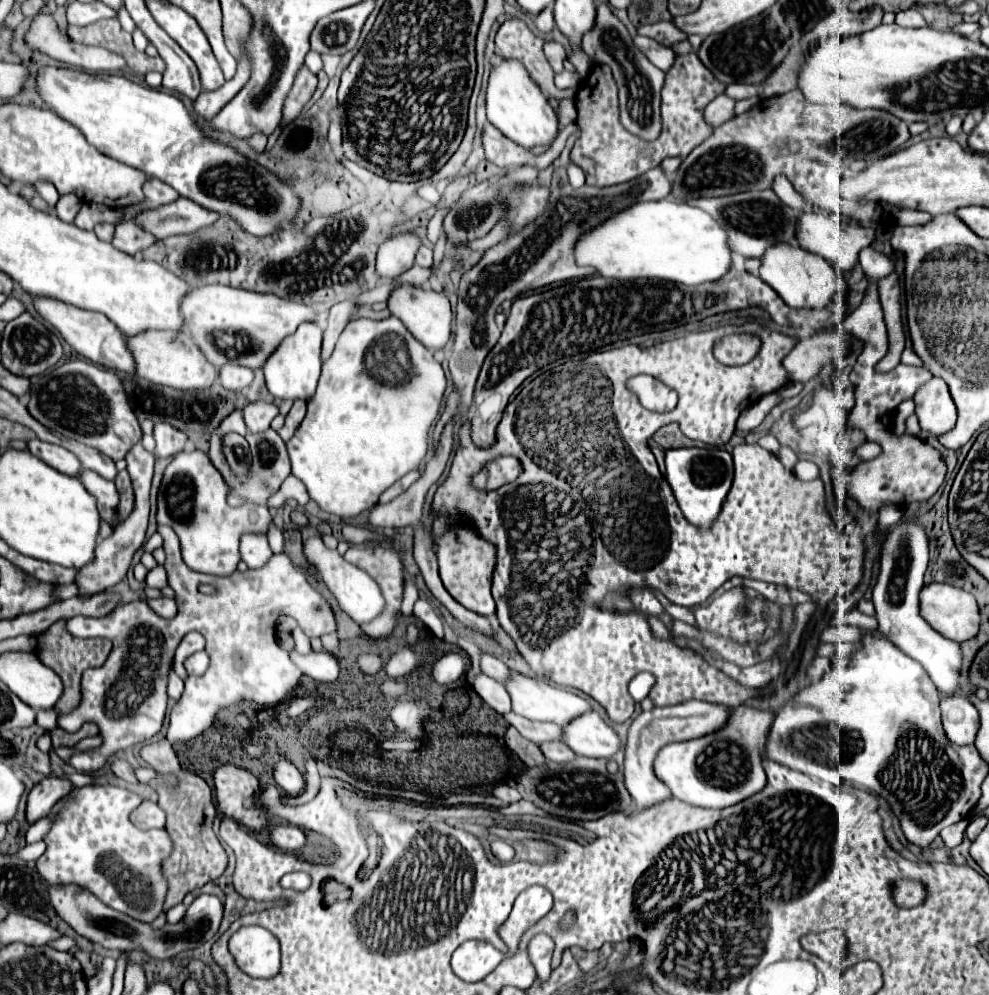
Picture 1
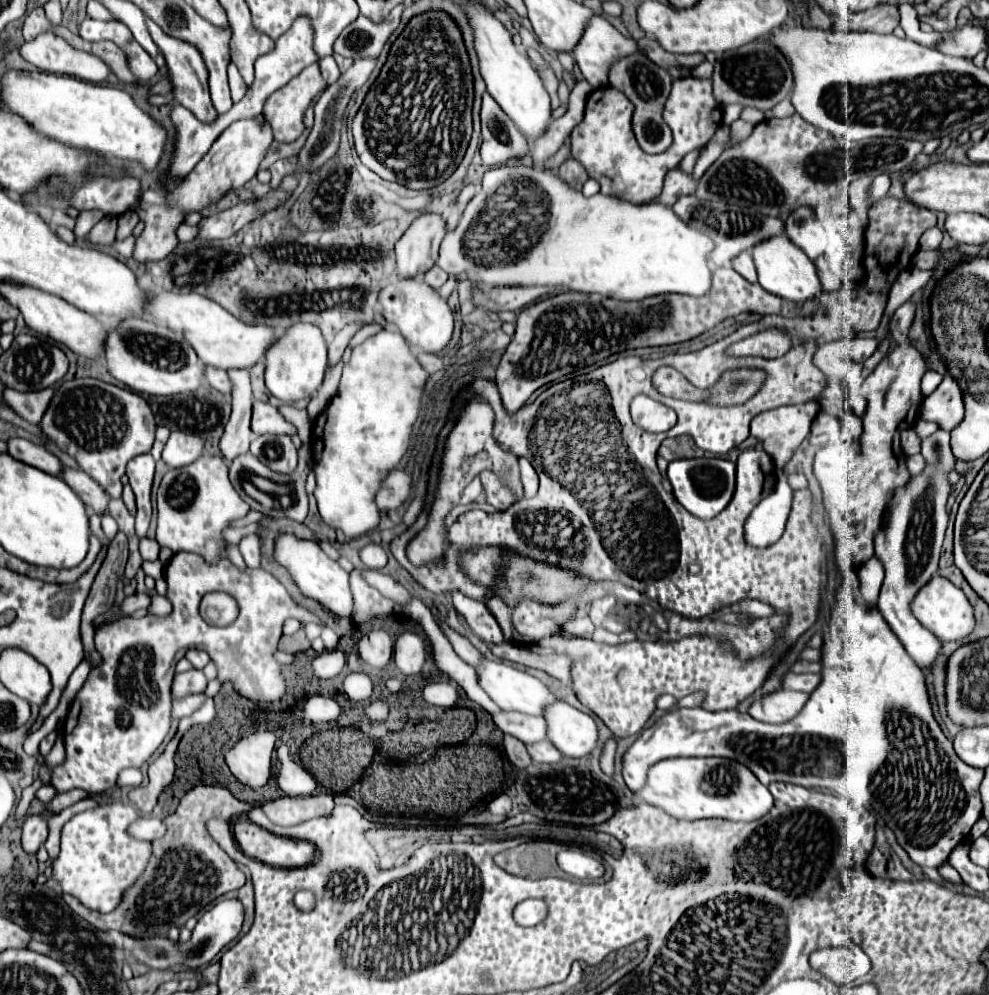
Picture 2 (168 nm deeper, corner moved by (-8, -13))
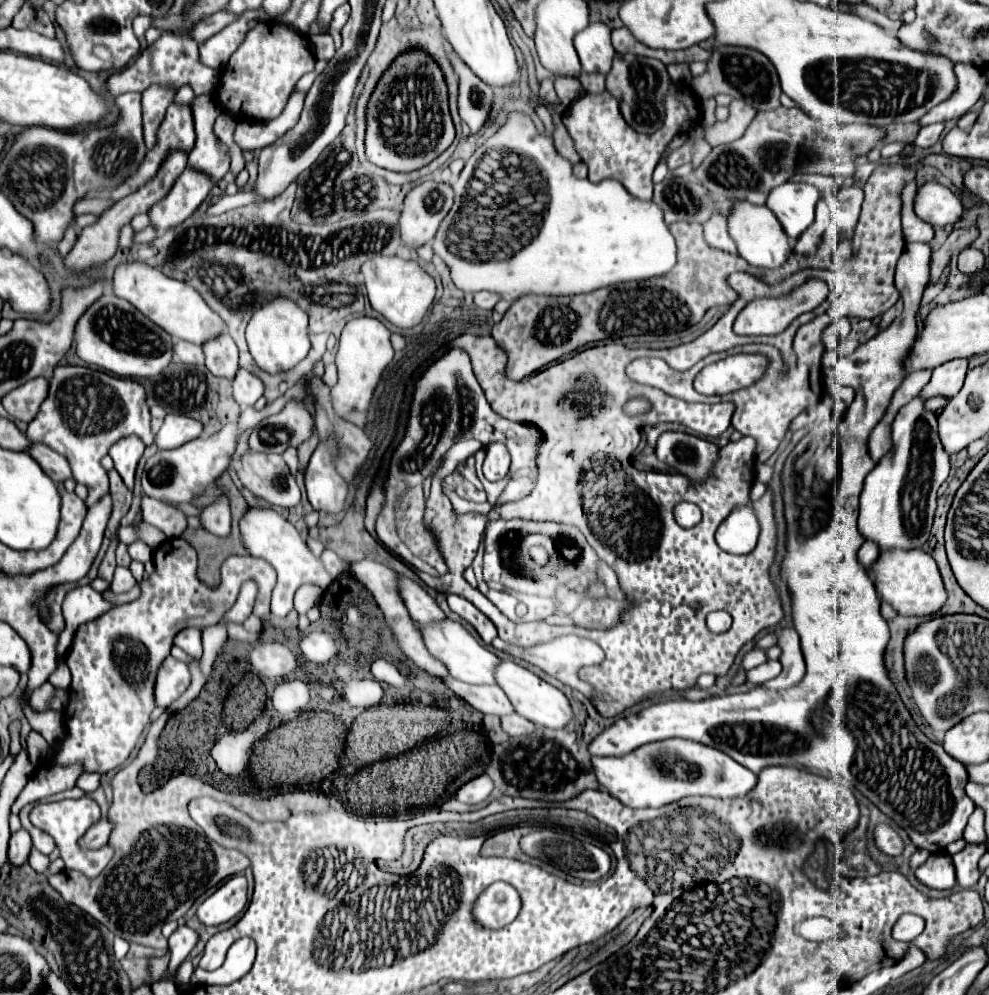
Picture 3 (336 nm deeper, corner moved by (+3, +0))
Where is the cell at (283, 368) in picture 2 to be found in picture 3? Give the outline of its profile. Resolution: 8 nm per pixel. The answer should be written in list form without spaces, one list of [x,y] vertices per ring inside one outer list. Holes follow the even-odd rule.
[[[272,300],[266,308],[260,308],[256,316],[248,322],[246,340],[252,358],[256,360],[258,368],[266,374],[280,374],[292,370],[298,362],[302,362],[310,350],[308,340],[308,314],[300,310],[292,300]]]

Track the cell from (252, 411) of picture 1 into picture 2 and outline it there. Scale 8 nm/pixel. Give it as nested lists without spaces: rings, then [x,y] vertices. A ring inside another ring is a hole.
[[[253,401],[251,429],[255,435],[287,433],[292,436],[297,434],[295,426],[283,419],[283,415],[277,411],[277,407],[273,407],[271,403],[263,403],[263,401]]]

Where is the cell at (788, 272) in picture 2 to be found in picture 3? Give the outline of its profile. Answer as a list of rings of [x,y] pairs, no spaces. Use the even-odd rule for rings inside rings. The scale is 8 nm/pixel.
[[[736,202],[736,212],[732,212],[732,216],[728,216],[728,232],[738,246],[738,254],[754,268],[776,270],[776,268],[784,266],[792,254],[792,244],[768,206]]]

